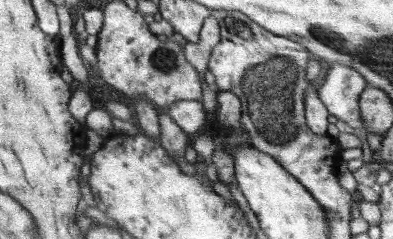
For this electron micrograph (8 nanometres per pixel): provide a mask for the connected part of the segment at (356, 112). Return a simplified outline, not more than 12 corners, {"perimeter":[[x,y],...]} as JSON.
{"perimeter":[[330,64],[319,94],[331,115],[364,137],[360,98],[369,87],[352,67]]}

